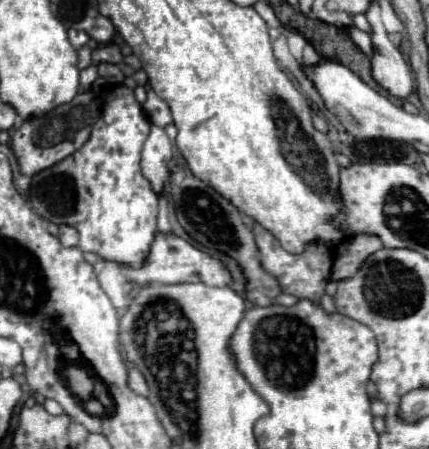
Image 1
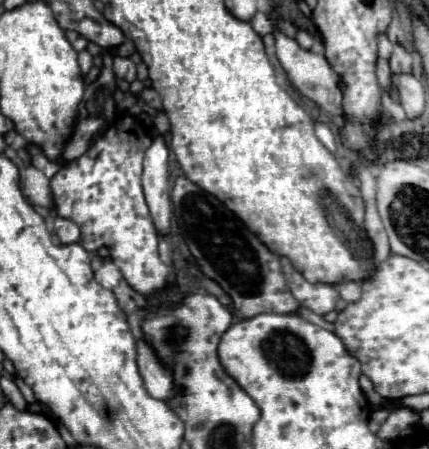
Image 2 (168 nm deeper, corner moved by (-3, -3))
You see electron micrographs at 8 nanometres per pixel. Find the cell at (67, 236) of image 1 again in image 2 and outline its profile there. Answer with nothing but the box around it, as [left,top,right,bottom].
[55,218,79,244]

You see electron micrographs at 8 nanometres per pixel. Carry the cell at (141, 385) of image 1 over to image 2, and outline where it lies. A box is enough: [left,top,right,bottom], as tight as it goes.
[137,340,171,398]

